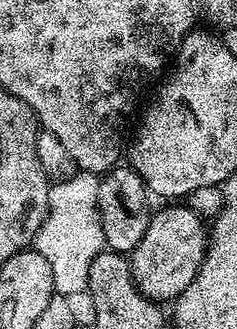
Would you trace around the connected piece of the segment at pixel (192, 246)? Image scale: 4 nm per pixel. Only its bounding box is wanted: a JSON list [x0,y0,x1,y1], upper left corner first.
[129,204,209,303]

